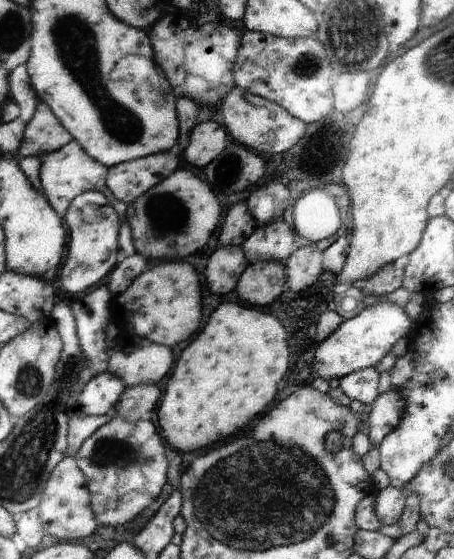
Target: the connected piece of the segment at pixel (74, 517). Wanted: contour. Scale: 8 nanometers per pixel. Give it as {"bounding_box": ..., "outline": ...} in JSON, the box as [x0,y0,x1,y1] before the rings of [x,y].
{"bounding_box":[38,457,96,543],"outline":[[[66,457],[66,461],[58,463],[54,469],[54,477],[50,475],[50,483],[46,481],[44,493],[42,493],[42,505],[38,507],[40,511],[40,521],[46,529],[48,535],[60,539],[62,543],[70,543],[72,539],[82,539],[86,535],[92,535],[96,531],[96,519],[94,519],[94,505],[92,505],[92,495],[86,489],[88,481],[86,475],[82,473],[82,467],[78,467],[76,459]]]}

